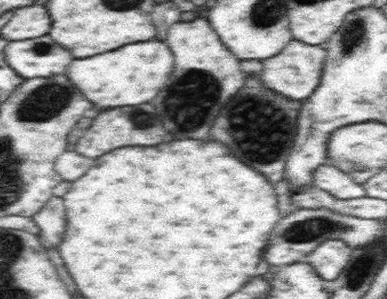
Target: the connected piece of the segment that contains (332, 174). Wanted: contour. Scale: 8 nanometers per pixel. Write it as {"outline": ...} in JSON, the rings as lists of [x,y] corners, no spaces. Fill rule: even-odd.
{"outline":[[[333,164],[322,165],[314,171],[314,186],[333,199],[349,201],[366,196],[365,188],[356,182],[348,173],[341,171]]]}

